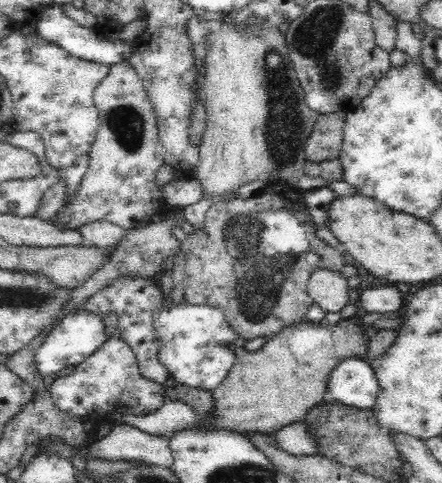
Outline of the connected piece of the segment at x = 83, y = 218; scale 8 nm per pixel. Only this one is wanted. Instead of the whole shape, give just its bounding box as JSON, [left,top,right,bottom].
[54,61,165,230]

